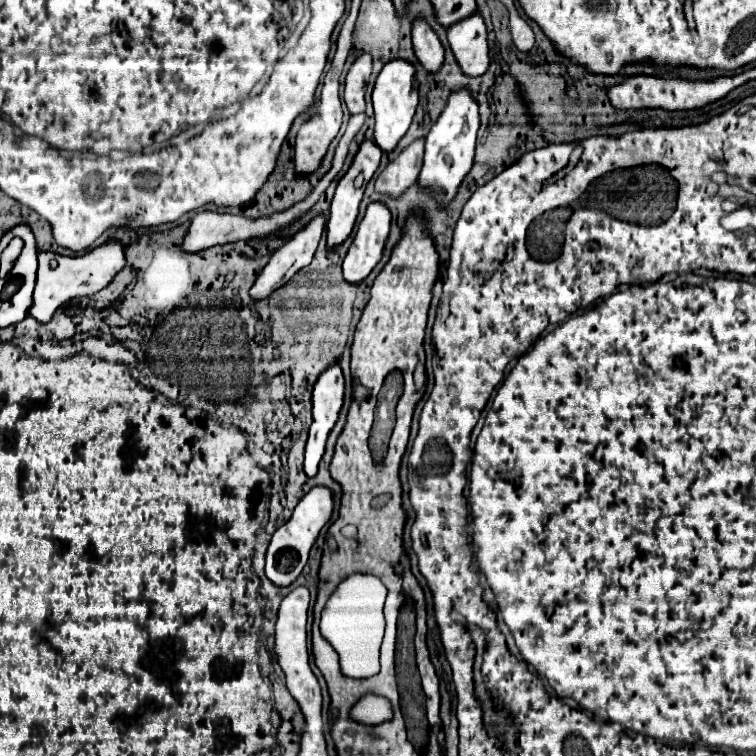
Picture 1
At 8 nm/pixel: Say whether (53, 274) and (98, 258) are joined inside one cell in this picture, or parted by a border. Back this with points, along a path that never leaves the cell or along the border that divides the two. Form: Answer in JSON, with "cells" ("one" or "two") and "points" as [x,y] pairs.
{"cells":"one","points":[[75,266]]}

